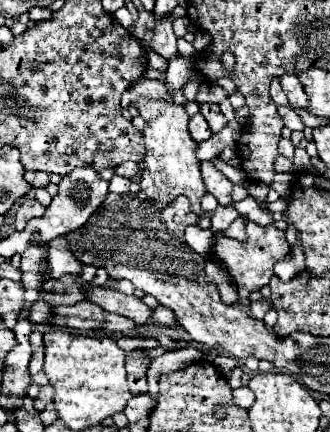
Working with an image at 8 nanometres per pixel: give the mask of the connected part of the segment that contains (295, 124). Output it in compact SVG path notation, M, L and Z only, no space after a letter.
M279 106L279 116L283 118L283 124L289 128L289 130L303 130L303 122L299 118L299 114L295 110L291 110L289 106Z

